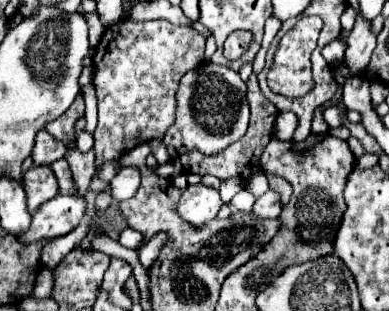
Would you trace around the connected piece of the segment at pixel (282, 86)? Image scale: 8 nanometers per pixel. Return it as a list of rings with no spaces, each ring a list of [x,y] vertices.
[[[302,17],[282,39],[278,45],[278,51],[274,55],[274,65],[268,71],[268,87],[286,97],[304,97],[312,87],[312,67],[310,67],[310,55],[316,49],[316,39],[322,31],[322,19],[320,17]]]

